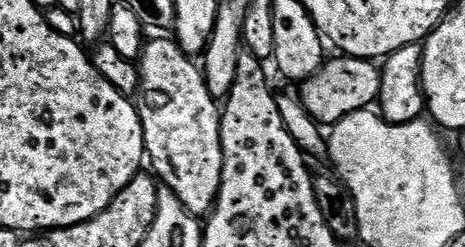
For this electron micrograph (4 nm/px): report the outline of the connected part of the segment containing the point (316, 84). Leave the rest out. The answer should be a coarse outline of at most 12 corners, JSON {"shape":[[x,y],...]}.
{"shape":[[333,55],[300,82],[313,120],[332,127],[380,95],[364,57]]}

